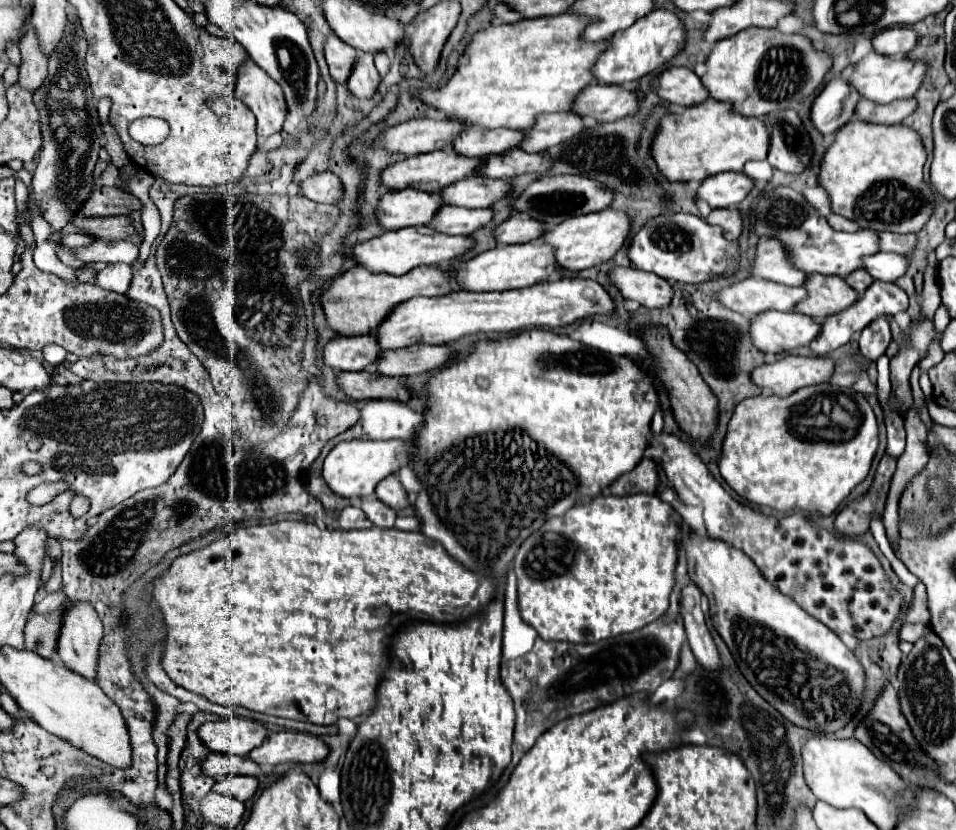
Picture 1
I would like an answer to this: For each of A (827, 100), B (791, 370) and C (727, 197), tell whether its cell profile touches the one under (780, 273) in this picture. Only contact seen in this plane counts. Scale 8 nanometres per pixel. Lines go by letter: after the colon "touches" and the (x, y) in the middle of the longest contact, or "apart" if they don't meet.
A: apart
B: apart
C: apart

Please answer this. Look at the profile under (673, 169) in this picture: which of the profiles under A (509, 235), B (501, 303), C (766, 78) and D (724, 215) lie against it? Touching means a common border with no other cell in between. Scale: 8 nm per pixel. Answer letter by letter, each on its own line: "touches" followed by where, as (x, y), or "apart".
A: apart
B: apart
C: touches (731, 108)
D: apart

